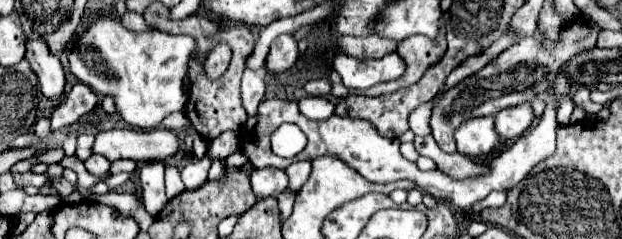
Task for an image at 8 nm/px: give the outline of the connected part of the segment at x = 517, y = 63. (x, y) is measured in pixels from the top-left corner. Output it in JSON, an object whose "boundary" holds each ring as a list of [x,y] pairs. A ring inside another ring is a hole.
{"boundary":[[[575,21],[561,29],[561,41],[551,41],[547,37],[523,37],[503,53],[499,53],[493,61],[489,61],[479,73],[467,77],[457,87],[449,89],[435,105],[431,115],[431,129],[437,145],[445,153],[455,153],[453,131],[463,121],[471,117],[495,115],[501,109],[511,105],[519,105],[535,99],[539,93],[547,91],[557,77],[559,67],[569,61],[573,55],[593,49],[599,37],[601,27],[593,21]]]}

